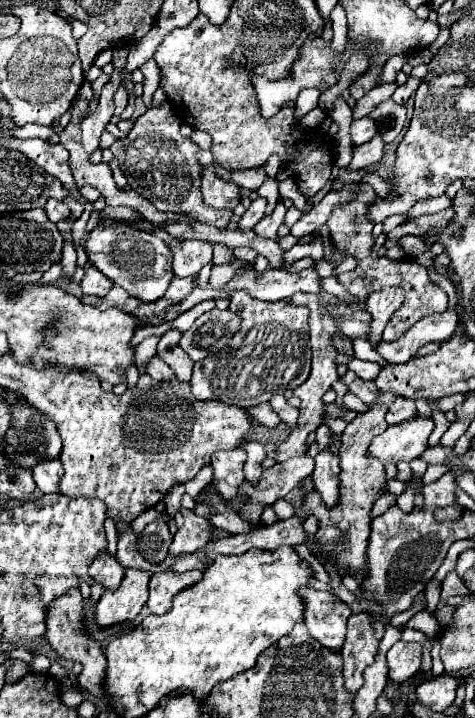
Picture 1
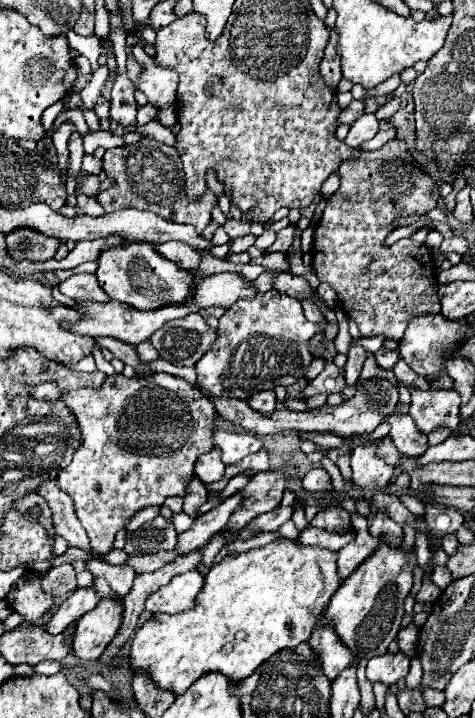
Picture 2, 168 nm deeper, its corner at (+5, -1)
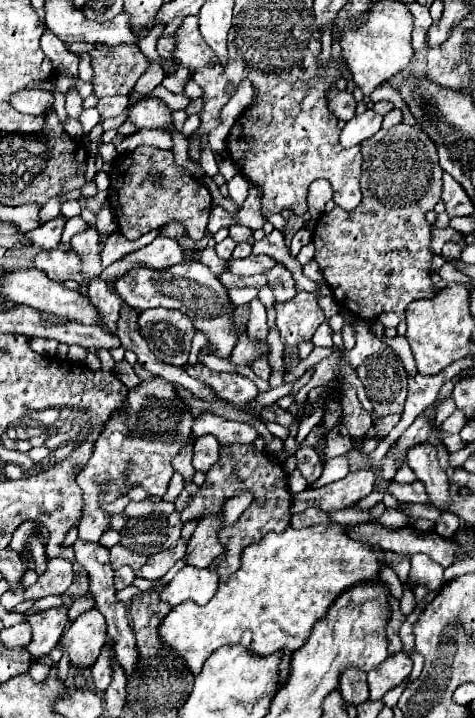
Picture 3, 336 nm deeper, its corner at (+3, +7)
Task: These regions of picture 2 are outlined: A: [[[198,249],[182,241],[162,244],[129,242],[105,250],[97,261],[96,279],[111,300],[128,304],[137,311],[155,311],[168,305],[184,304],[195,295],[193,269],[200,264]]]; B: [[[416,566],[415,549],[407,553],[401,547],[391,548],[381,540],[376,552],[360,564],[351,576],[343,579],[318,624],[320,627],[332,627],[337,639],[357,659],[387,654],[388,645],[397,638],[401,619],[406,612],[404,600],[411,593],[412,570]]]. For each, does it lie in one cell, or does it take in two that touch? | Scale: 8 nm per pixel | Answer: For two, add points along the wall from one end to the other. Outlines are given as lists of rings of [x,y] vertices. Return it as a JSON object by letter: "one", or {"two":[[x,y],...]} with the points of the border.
{"A":{"two":[[155,245],[154,249],[162,256],[181,269],[191,272]]},"B":"one"}

